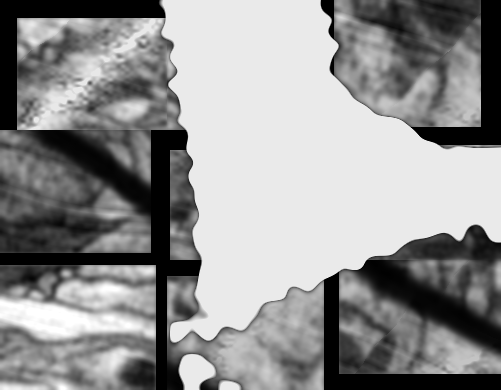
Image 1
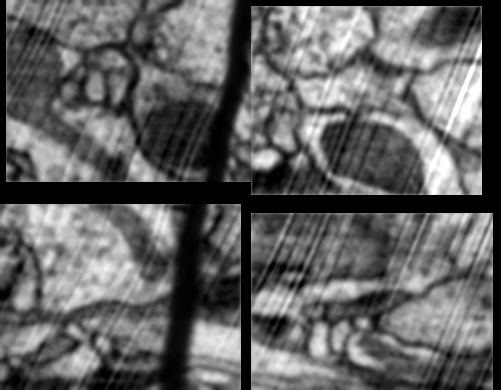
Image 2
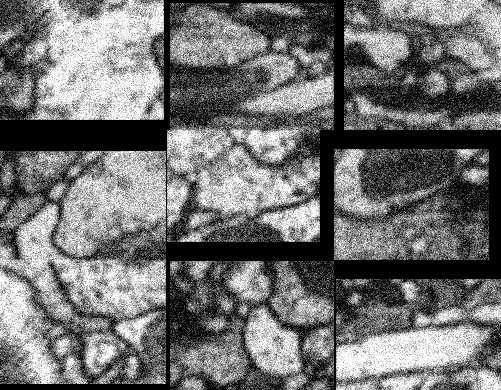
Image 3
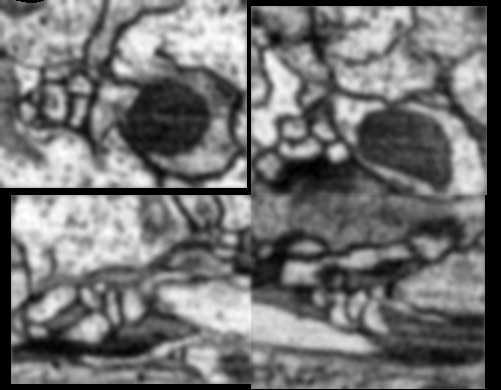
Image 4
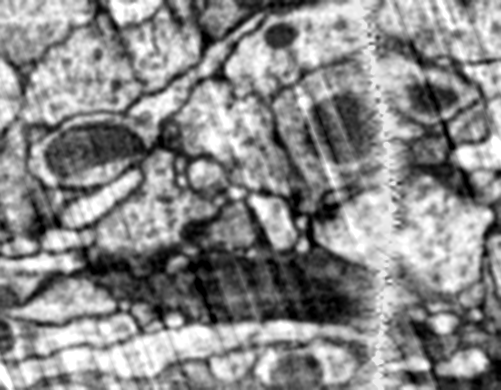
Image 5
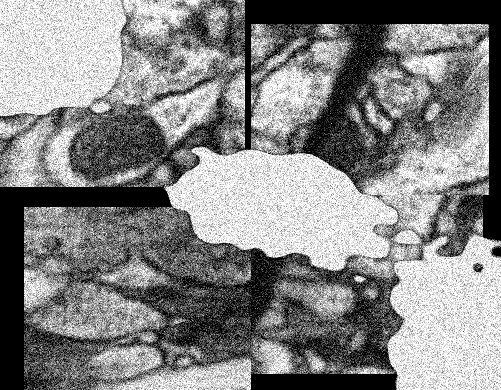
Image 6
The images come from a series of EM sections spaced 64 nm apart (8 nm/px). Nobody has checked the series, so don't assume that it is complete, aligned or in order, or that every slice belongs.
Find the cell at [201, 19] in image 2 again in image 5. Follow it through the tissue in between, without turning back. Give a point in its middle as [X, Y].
[311, 35]

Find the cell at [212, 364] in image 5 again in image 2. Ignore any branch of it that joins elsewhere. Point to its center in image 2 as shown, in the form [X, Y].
[216, 378]

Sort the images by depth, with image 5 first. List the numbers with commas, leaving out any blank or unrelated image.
5, 1, 6, 3, 4, 2

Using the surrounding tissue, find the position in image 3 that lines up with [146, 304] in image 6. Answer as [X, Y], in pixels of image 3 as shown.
[253, 28]

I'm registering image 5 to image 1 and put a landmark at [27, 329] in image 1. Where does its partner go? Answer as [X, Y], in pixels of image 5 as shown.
[164, 363]

